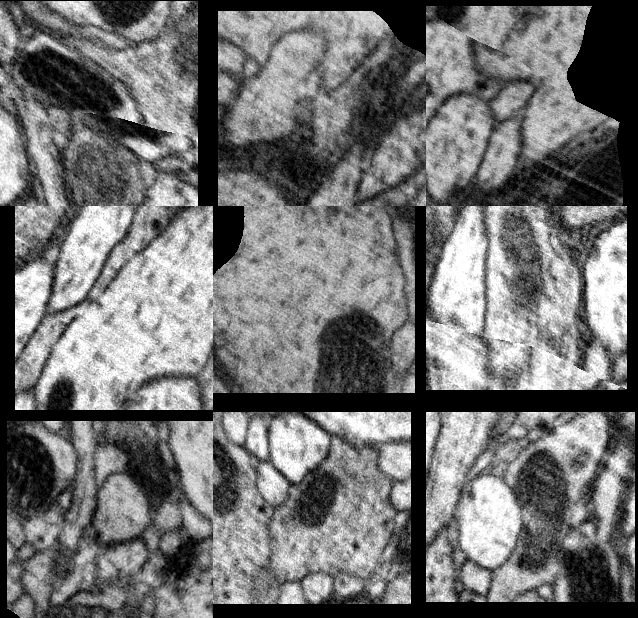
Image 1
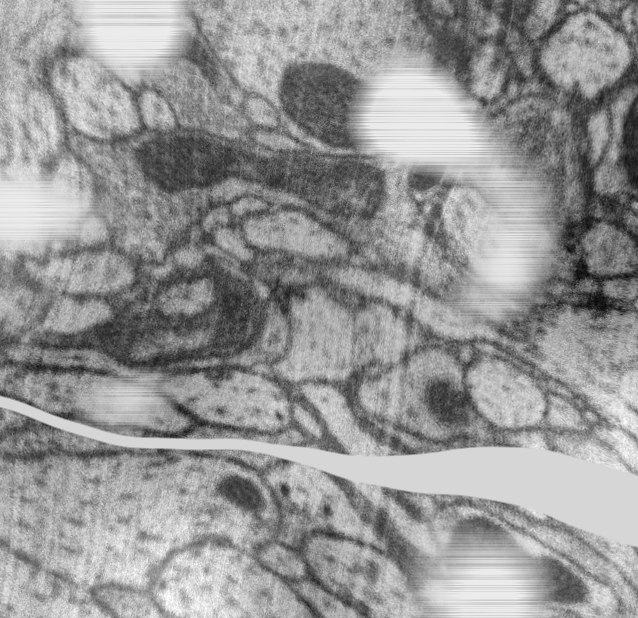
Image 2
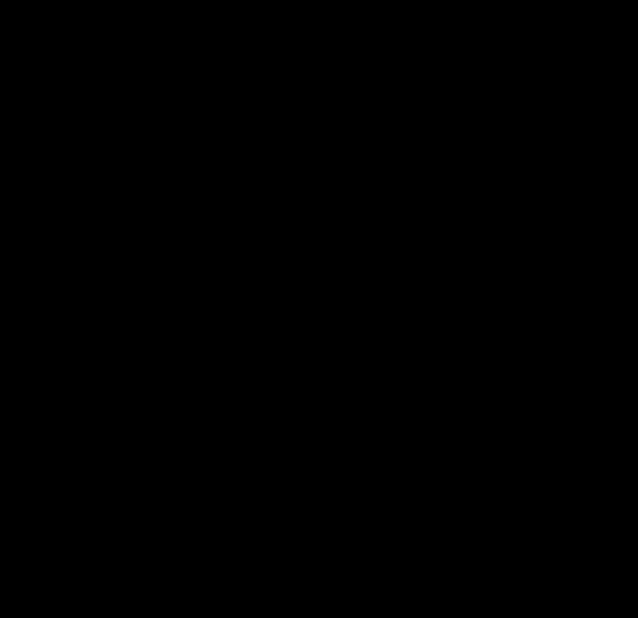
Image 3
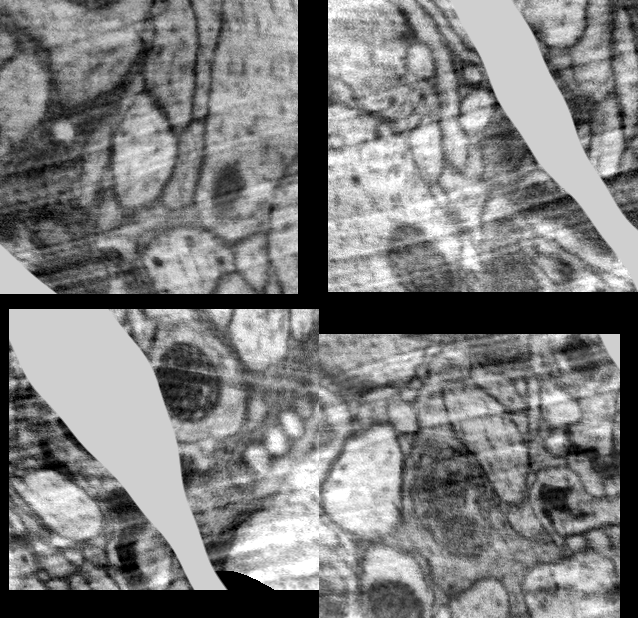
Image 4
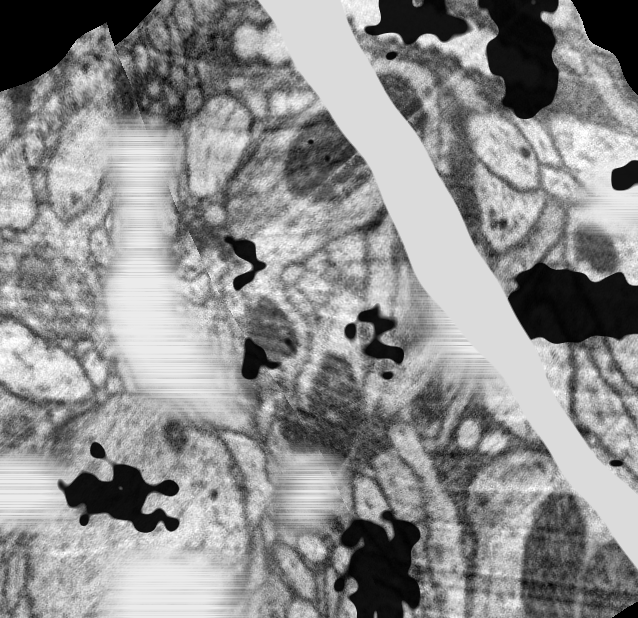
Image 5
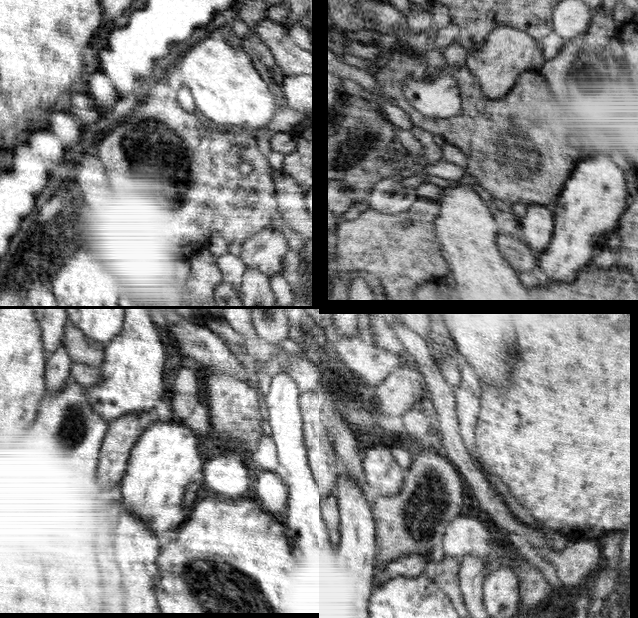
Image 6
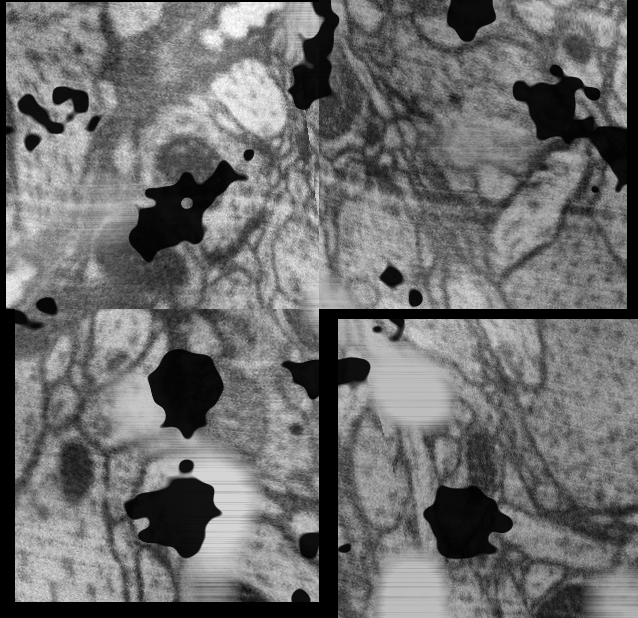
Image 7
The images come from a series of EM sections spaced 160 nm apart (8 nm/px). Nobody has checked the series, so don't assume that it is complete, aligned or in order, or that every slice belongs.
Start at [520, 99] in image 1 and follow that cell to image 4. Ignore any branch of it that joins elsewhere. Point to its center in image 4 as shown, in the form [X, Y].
[249, 259]

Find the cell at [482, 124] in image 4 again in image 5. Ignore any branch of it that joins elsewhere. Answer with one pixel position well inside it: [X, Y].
[313, 548]

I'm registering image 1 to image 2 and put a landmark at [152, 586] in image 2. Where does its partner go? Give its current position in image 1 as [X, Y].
[200, 366]

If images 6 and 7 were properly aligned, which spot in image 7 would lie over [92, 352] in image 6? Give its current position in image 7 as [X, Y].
[108, 361]

